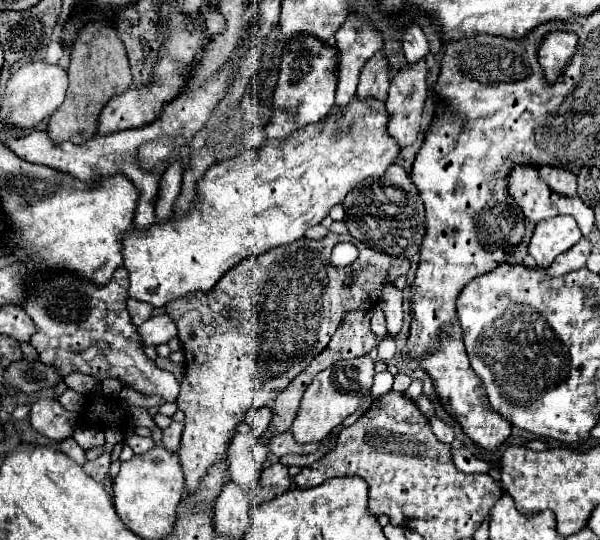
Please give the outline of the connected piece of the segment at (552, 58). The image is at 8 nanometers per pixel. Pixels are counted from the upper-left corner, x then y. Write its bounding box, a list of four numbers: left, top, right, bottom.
[537,32,579,84]

